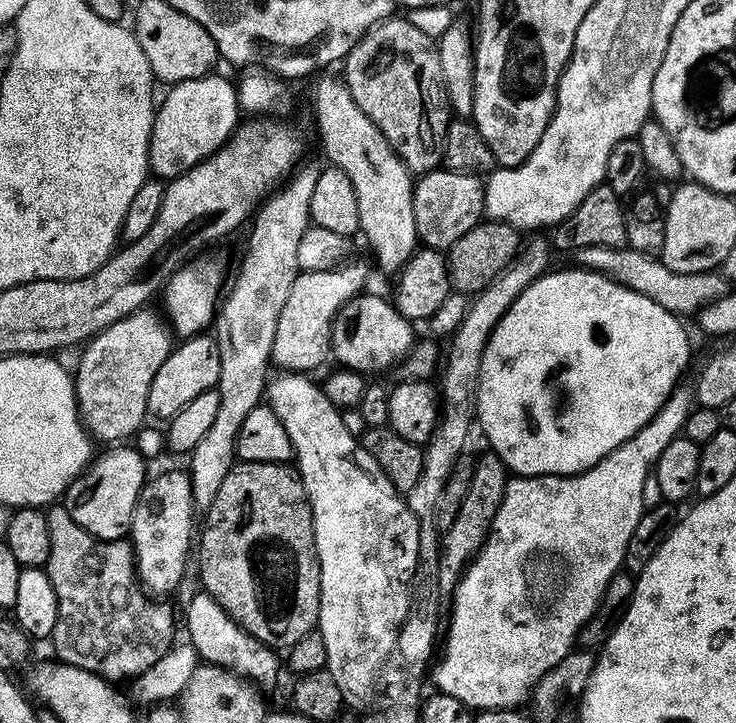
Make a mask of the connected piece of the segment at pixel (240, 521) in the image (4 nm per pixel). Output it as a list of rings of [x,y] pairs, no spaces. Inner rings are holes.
[[[251,462],[245,463],[245,465],[245,468],[237,467],[228,476],[221,486],[220,492],[214,498],[213,504],[205,511],[200,545],[196,551],[196,572],[198,580],[200,576],[201,586],[204,587],[203,595],[210,602],[214,602],[214,606],[218,606],[218,610],[222,610],[222,614],[226,614],[226,620],[244,638],[250,638],[250,642],[258,642],[258,646],[266,646],[266,650],[287,654],[294,646],[299,646],[301,642],[317,636],[320,630],[320,555],[318,546],[314,542],[314,518],[310,506],[308,482],[295,468],[275,468]]]

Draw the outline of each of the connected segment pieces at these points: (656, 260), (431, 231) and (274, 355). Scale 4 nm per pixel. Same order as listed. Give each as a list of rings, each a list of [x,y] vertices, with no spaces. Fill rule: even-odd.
[[[583,248],[569,252],[557,251],[556,256],[548,260],[548,264],[556,274],[596,275],[608,280],[622,290],[630,290],[634,294],[642,294],[646,298],[672,302],[672,299],[683,290],[685,281],[675,276],[667,264],[658,256],[626,250],[610,250],[609,248]]]
[[[445,170],[431,177],[423,185],[420,198],[420,218],[424,227],[424,235],[429,245],[437,248],[447,248],[449,250],[455,249],[468,237],[470,230],[474,230],[483,220],[490,216],[490,210],[488,210],[488,200],[490,204],[490,188],[487,188],[484,184],[487,183],[483,176],[471,176],[465,172]]]
[[[301,270],[298,272],[287,299],[283,303],[282,311],[279,313],[278,326],[275,327],[274,339],[271,343],[270,354],[267,355],[269,369],[286,370],[302,376],[308,376],[316,372],[332,356],[332,321],[337,315],[336,303],[340,300],[344,288],[340,285],[341,277],[330,272],[310,272]]]

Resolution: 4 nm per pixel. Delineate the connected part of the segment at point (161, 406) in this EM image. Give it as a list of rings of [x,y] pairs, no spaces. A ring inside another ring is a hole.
[[[205,338],[176,348],[161,359],[158,370],[154,374],[154,382],[150,382],[147,415],[153,421],[163,422],[174,418],[182,406],[190,406],[190,402],[198,402],[198,398],[217,391],[219,382],[219,350],[211,339]]]

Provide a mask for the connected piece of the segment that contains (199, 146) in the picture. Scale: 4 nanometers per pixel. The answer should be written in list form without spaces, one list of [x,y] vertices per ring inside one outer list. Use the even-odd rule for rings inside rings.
[[[216,71],[179,76],[155,93],[141,149],[142,168],[149,177],[170,179],[179,168],[192,164],[204,152],[203,148],[211,149],[223,137],[238,107],[237,85],[231,75]]]

